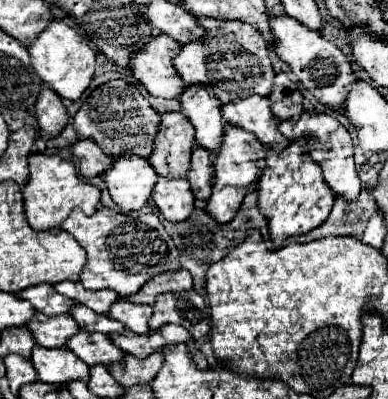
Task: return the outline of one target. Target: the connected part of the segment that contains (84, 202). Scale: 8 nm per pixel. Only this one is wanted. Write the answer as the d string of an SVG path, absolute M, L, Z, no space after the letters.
M30 153L28 165L30 165L30 175L28 175L28 183L22 189L22 197L24 197L26 221L34 231L46 231L46 229L60 227L74 207L80 207L86 215L92 215L98 209L100 189L90 183L82 183L74 175L78 171L72 161L60 159L60 155Z

